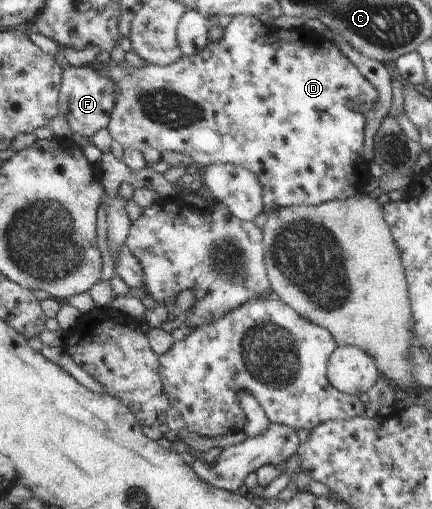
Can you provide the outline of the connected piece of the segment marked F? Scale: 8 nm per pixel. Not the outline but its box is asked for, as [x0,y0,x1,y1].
[59,66,115,138]

